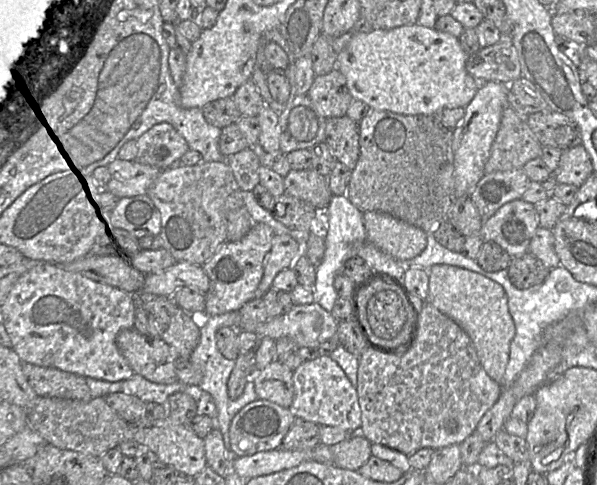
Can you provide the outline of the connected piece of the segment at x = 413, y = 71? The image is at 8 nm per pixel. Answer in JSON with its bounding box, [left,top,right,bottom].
[336,23,480,115]

